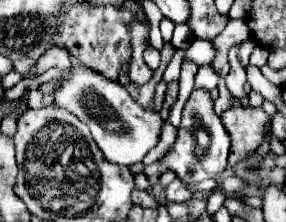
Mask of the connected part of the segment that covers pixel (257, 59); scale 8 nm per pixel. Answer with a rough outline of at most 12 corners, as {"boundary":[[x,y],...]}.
{"boundary":[[256,45],[250,56],[250,64],[262,68],[267,64],[268,48]]}

